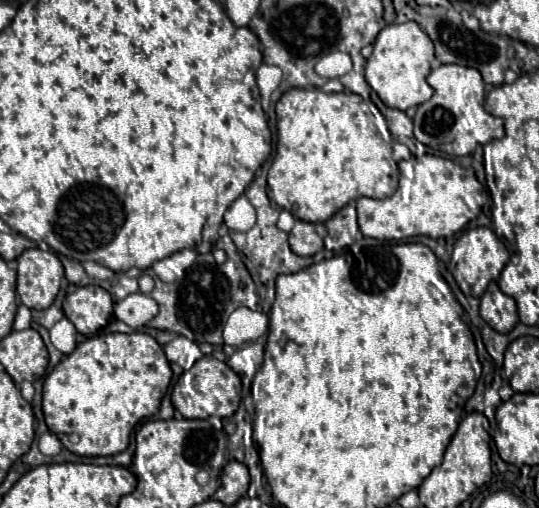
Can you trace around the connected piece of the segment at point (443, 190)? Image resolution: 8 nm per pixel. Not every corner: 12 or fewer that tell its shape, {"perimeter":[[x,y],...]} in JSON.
{"perimeter":[[435,155],[398,163],[385,199],[356,201],[365,237],[451,237],[487,202]]}

